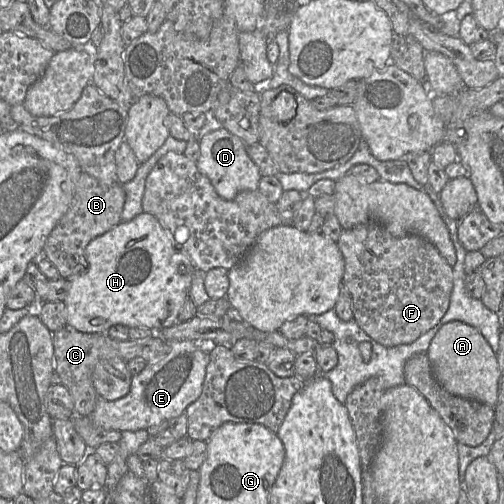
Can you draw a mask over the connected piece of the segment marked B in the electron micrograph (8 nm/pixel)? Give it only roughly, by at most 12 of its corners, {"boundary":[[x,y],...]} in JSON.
{"boundary":[[82,171],[43,255],[61,278],[85,270],[86,246],[122,222],[119,182]]}

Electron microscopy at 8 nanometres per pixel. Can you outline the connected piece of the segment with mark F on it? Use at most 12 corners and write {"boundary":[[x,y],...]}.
{"boundary":[[343,229],[354,319],[411,344],[448,310],[453,267],[427,239]]}

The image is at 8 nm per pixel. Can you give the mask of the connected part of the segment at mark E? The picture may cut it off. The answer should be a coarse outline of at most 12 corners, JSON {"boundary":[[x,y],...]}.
{"boundary":[[192,340],[98,395],[95,425],[121,432],[180,416],[199,398],[209,352]]}

